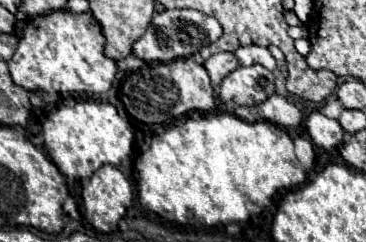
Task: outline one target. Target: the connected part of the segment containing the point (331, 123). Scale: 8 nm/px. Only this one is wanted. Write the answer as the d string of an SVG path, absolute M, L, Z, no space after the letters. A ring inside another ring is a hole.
M312 112L306 120L306 128L308 128L308 134L312 138L312 142L324 150L330 150L334 146L338 146L342 140L344 140L344 130L340 126L338 120L334 118L328 118L320 112Z

